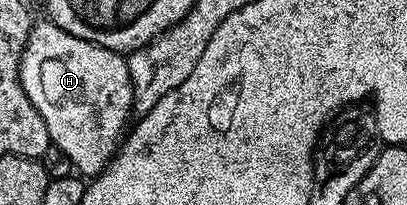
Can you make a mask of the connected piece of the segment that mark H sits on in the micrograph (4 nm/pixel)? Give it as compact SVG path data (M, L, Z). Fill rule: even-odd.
M43 18L39 24L37 21L30 29L30 37L26 40L18 67L18 80L32 106L36 106L40 118L44 118L51 145L58 147L63 157L78 167L75 168L77 175L83 178L100 175L123 143L128 128L126 119L131 119L134 106L134 91L126 61L123 53L113 52L84 38L76 38L76 34L68 34L68 30L56 26L49 18Z

